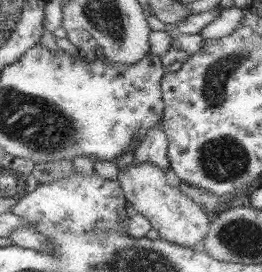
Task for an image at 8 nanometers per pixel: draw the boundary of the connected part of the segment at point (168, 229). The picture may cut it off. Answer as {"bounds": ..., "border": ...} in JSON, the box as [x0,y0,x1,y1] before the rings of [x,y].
{"bounds":[117,159,212,251],"border":[[[134,159],[126,169],[118,171],[117,181],[122,187],[125,199],[132,203],[137,213],[149,219],[152,229],[159,233],[159,238],[183,247],[190,247],[195,251],[204,251],[202,241],[209,233],[212,215],[201,208],[192,197],[185,195],[179,186],[172,185],[164,169]]]}

